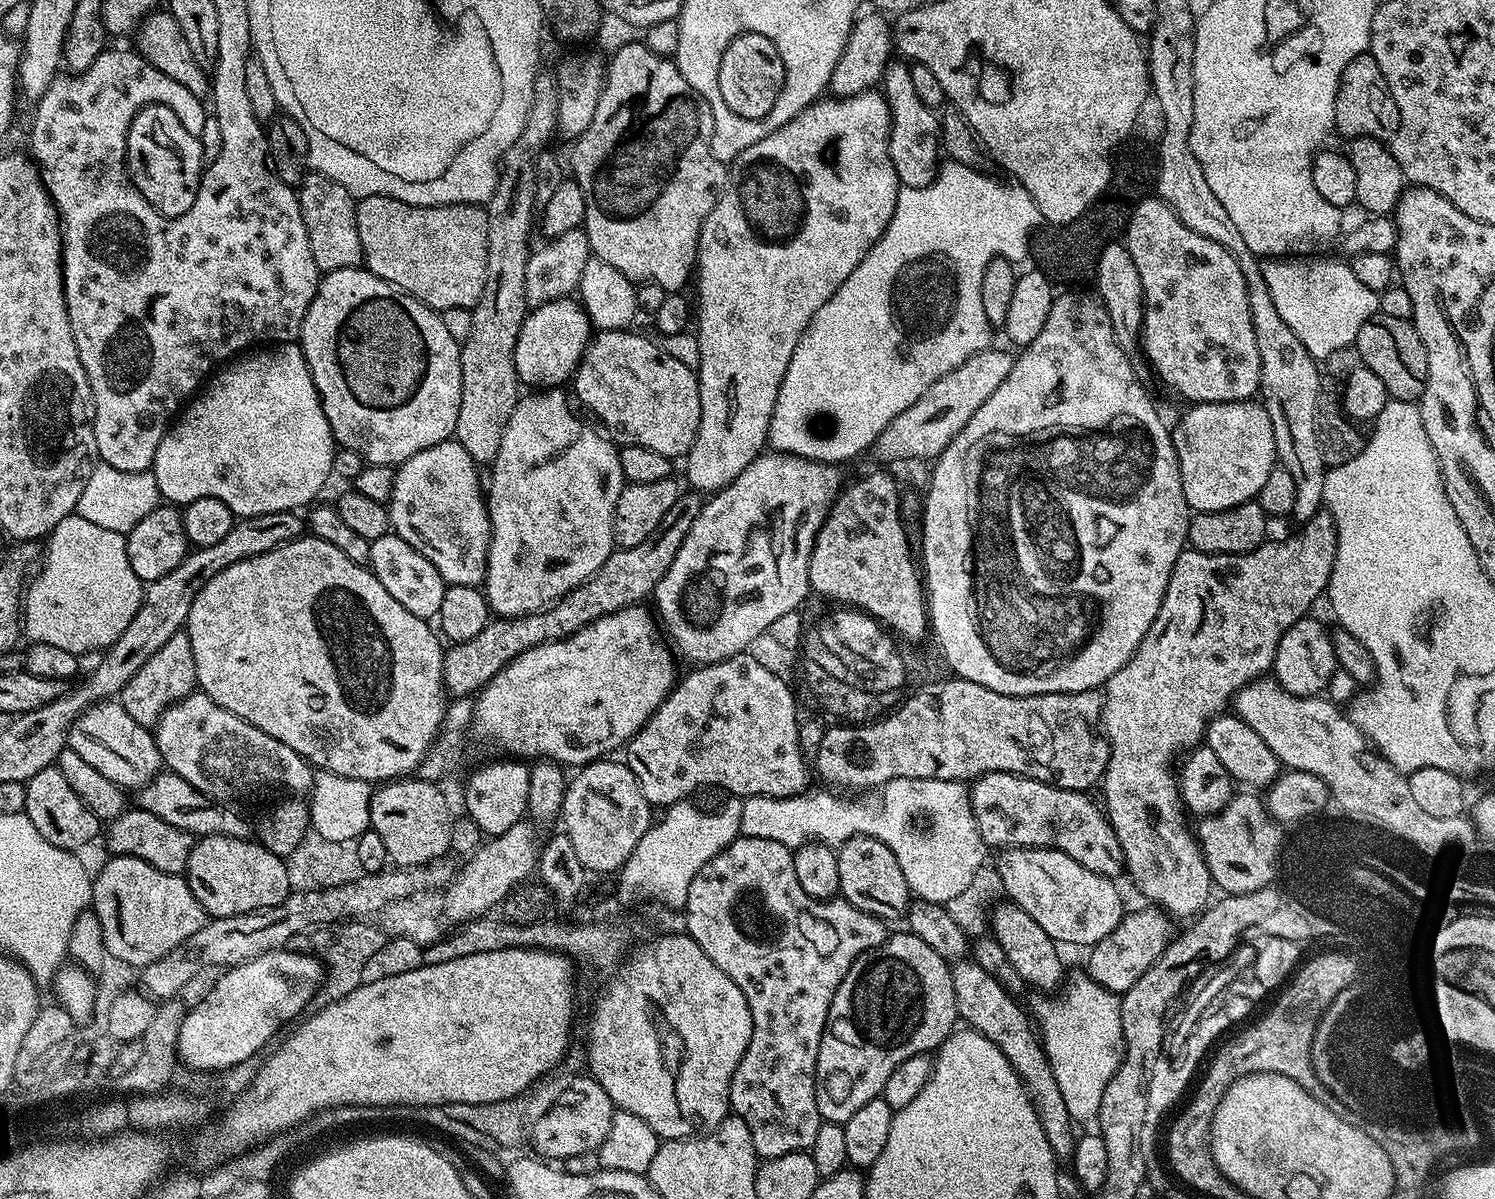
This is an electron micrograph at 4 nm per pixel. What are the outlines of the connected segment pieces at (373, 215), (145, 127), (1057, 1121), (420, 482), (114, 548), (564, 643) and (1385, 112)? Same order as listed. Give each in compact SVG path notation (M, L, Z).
M365 196L356 205L363 267L437 312L475 308L486 286L487 211L479 204L423 208L389 196Z
M147 104L130 122L124 163L132 184L150 202L155 212L173 217L186 214L198 198L206 161L198 137L190 134L174 110L162 104Z
M957 960L951 965L951 970L957 1017L963 1023L965 1020L968 1023L965 1025L971 1031L981 1032L985 1038L998 1046L998 1050L1002 1050L1009 1069L1022 1085L1025 1094L1028 1095L1028 1101L1038 1114L1042 1139L1050 1142L1050 1150L1056 1157L1071 1157L1074 1121L1070 1110L1066 1110L1062 1090L1054 1078L1054 1070L1050 1070L1048 1055L1044 1052L1043 1043L1029 1013L1025 1009L1024 1013L1016 1005L1017 999L1010 996L1001 984L994 982L994 978L990 978L990 974L986 974L986 970L982 970L982 966L978 966L975 960Z
M456 439L443 440L395 469L394 490L387 502L391 531L401 536L442 574L445 585L483 585L488 574L492 523L488 517L481 469Z
M75 514L62 518L62 522L54 526L52 535L47 537L42 563L39 565L40 576L34 577L33 580L31 577L23 593L23 635L29 636L32 644L58 646L61 650L70 650L77 658L83 657L83 652L99 653L118 642L118 638L122 638L122 630L126 630L134 614L138 614L146 587L145 581L140 580L130 566L130 558L126 554L127 541L125 533L102 530L102 526L89 522L87 518Z
M631 604L629 608L623 608L614 614L590 622L590 626L578 630L578 634L574 634L570 638L558 642L545 642L542 646L534 646L530 650L518 654L518 658L511 660L486 687L480 689L475 697L471 731L477 732L486 743L501 748L504 751L501 753L507 754L509 757L528 758L524 756L532 756L531 758L556 760L565 766L591 764L594 760L602 760L609 754L615 753L612 752L615 748L623 749L631 740L632 735L649 720L654 714L654 710L658 710L658 706L678 683L678 675L676 676L677 661L674 659L673 649L662 631L657 617L649 609L648 612L640 604Z
M1370 54L1354 58L1340 79L1336 95L1335 131L1347 138L1365 136L1375 140L1391 141L1400 125L1398 106L1386 86L1386 78L1378 66L1378 62Z

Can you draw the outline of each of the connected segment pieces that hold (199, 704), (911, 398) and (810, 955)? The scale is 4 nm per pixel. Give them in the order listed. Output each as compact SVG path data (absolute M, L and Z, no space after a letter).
M199 690L190 693L188 696L182 697L177 704L172 704L168 707L166 711L160 715L160 720L157 722L154 729L154 735L156 738L156 745L160 751L163 767L174 775L178 775L179 778L184 778L194 790L200 791L201 794L208 796L209 799L215 802L234 802L230 800L236 800L239 796L248 796L251 792L260 792L263 788L277 788L278 791L288 792L284 794L291 794L296 798L311 793L314 769L303 756L299 756L297 752L290 750L290 746L286 746L286 742L278 742L278 738L270 738L270 734L262 734L262 730L258 730L258 726L250 726L250 722L238 718L238 714L230 714L230 710L222 710L222 706L218 706L218 702L214 702L206 693Z
M948 162L936 173L930 186L901 187L896 196L894 214L882 238L878 238L878 242L874 242L866 258L862 258L862 262L854 266L854 274L850 274L850 278L846 278L846 282L838 286L838 290L829 298L826 306L821 306L818 314L810 318L810 326L806 326L802 338L798 338L798 346L794 346L794 354L790 358L790 366L786 366L786 378L782 378L778 398L774 402L774 414L768 427L767 447L771 451L801 456L807 460L816 460L820 464L843 465L843 460L852 460L859 452L867 453L878 434L882 434L882 430L886 430L886 426L890 426L890 422L894 422L894 418L898 418L902 410L914 406L914 402L918 402L918 398L922 398L922 394L926 394L926 390L930 390L930 386L934 386L934 382L938 382L942 374L950 374L950 370L962 366L966 358L978 354L993 343L994 329L988 323L986 310L982 310L982 274L986 274L988 267L997 258L1019 262L1027 252L1029 255L1028 235L1042 224L1042 217L1034 198L1030 198L1025 188L1003 188L998 181L991 180L990 177L983 176L984 174L979 168Z
M739 835L694 878L688 887L683 911L688 912L687 935L742 990L750 1006L752 1037L738 1070L730 1082L728 1103L735 1115L741 1116L754 1138L757 1157L771 1158L811 1149L814 1134L822 1122L816 1101L816 1063L818 1046L830 1014L830 1002L836 987L846 978L846 970L860 955L886 938L885 921L856 909L843 898L815 900L798 886L794 874L793 849L770 838Z

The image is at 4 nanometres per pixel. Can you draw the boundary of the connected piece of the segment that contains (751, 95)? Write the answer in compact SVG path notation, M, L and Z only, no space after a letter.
M753 32L738 35L723 51L719 63L718 88L726 106L747 120L765 117L774 106L774 102L780 101L785 87L786 66L780 60L774 42L765 35Z

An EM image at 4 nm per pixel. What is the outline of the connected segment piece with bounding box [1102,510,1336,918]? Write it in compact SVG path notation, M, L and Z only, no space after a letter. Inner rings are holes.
M1321 510L1314 514L1314 518L1303 521L1301 528L1304 529L1301 532L1294 533L1289 540L1280 540L1277 544L1265 542L1259 544L1252 552L1243 552L1242 554L1206 554L1195 550L1181 552L1178 562L1174 562L1174 570L1170 574L1170 582L1166 586L1166 594L1162 598L1162 606L1158 606L1158 618L1154 618L1150 630L1146 630L1146 638L1142 638L1142 642L1136 653L1130 658L1130 662L1126 662L1126 666L1122 666L1122 670L1118 670L1118 674L1114 674L1107 684L1103 685L1102 732L1108 741L1108 745L1112 747L1112 753L1108 759L1102 781L1102 789L1104 788L1102 804L1106 809L1108 823L1111 824L1120 843L1126 872L1132 875L1137 890L1148 899L1145 901L1149 905L1159 908L1161 912L1167 912L1169 917L1190 916L1189 918L1192 918L1203 913L1210 900L1208 895L1214 892L1214 885L1208 873L1208 867L1204 861L1204 856L1200 853L1200 844L1197 842L1190 824L1188 828L1187 822L1184 821L1186 812L1182 807L1180 790L1177 787L1178 780L1174 775L1174 765L1181 754L1187 753L1201 743L1202 737L1208 731L1209 722L1214 717L1221 715L1227 709L1224 708L1227 704L1229 707L1233 703L1236 693L1245 684L1250 684L1252 681L1259 680L1265 674L1272 672L1272 663L1276 657L1278 642L1282 638L1282 634L1286 634L1286 630L1290 630L1290 626L1294 626L1294 622L1305 619L1311 613L1308 611L1311 610L1312 603L1319 596L1321 599L1328 591L1330 574L1336 557L1334 518L1328 511Z

